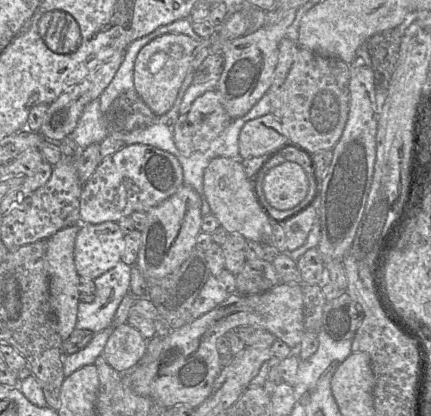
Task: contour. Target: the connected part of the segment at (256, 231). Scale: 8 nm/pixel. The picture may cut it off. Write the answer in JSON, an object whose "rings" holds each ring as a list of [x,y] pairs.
{"rings":[[[227,157],[212,159],[204,172],[204,194],[220,226],[228,234],[240,234],[248,241],[270,243],[271,225],[254,191],[252,181],[246,176],[242,160]]]}

